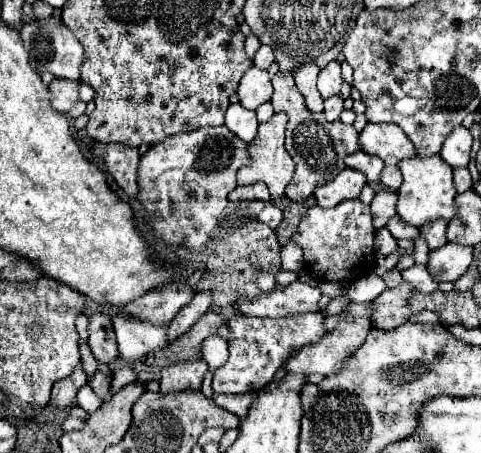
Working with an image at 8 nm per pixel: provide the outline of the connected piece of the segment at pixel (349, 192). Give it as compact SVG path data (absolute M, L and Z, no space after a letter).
M344 168L332 182L316 188L314 196L316 196L316 202L320 208L332 208L348 198L358 198L360 190L366 184L368 184L368 180L362 172L356 172L354 168Z

